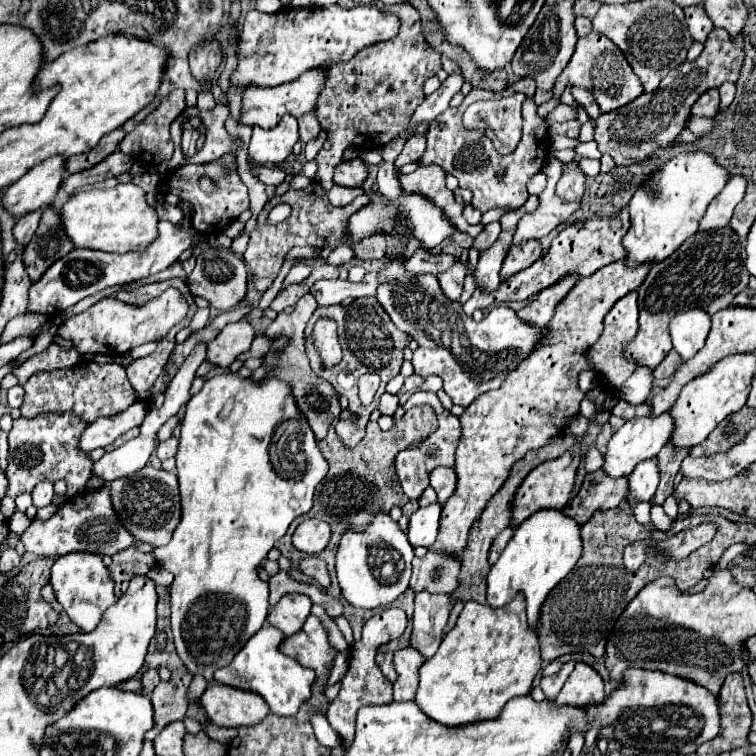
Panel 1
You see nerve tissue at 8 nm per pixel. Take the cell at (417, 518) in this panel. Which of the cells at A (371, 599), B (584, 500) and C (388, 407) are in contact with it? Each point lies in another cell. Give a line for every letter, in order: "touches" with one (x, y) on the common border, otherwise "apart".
A: touches (408, 540)
B: apart
C: apart

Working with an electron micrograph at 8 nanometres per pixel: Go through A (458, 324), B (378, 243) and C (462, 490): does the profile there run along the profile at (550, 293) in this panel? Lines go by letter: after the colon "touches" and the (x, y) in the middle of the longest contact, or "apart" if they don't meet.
A: touches (527, 322)
B: apart
C: touches (559, 303)

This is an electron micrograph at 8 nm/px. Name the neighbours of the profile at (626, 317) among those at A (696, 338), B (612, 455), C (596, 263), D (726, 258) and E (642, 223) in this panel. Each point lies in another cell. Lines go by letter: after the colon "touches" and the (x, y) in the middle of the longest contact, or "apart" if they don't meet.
A: apart
B: apart
C: apart
D: touches (635, 334)
E: apart

